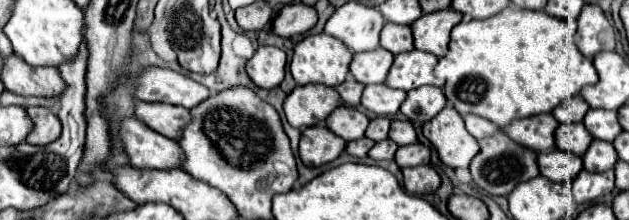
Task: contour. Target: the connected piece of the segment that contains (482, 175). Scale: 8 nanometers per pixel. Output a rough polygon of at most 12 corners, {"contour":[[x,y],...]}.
{"contour":[[503,129],[479,139],[477,187],[509,195],[539,175],[537,153]]}

